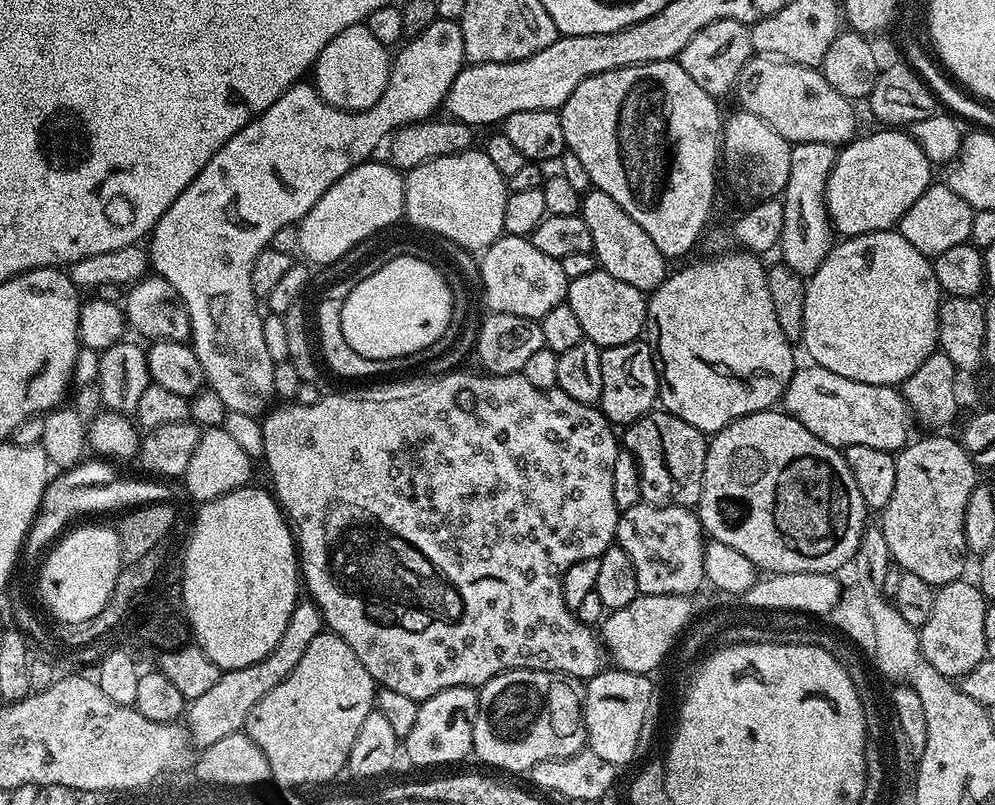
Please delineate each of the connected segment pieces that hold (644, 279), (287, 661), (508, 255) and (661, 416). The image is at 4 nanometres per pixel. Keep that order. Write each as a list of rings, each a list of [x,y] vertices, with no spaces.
[[[597,188],[583,193],[578,215],[590,230],[592,252],[597,265],[606,274],[614,274],[614,278],[645,294],[651,294],[670,275],[669,257],[664,256],[658,246],[654,246],[650,234],[646,234],[646,230],[642,230],[642,226],[638,226],[638,222],[634,222],[634,218],[630,218],[630,214],[626,214],[626,210],[622,210],[614,198],[610,198],[610,194]]]
[[[311,598],[297,599],[290,614],[290,622],[286,622],[286,634],[278,638],[278,646],[274,651],[250,666],[221,671],[218,682],[214,682],[210,690],[205,690],[187,705],[186,727],[193,745],[203,750],[214,746],[214,742],[219,742],[221,738],[241,731],[246,718],[250,718],[250,710],[254,710],[254,706],[258,706],[258,702],[262,702],[262,698],[266,698],[266,694],[270,694],[270,690],[274,690],[274,686],[278,686],[278,682],[285,680],[290,670],[298,666],[298,661],[302,654],[306,654],[310,642],[314,642],[314,638],[318,638],[322,631],[325,631],[324,619],[316,603]]]
[[[507,234],[499,236],[489,248],[483,249],[480,260],[480,284],[484,287],[484,304],[488,307],[489,313],[497,312],[498,314],[514,314],[521,316],[527,320],[540,321],[546,314],[550,314],[550,310],[554,310],[554,306],[565,303],[568,298],[568,279],[566,274],[562,274],[562,266],[560,261],[550,258],[550,254],[542,254],[542,250],[538,250],[538,246],[532,244],[531,239],[527,236],[509,236]]]
[[[653,410],[622,432],[622,448],[638,462],[640,499],[654,506],[678,506],[695,509],[702,498],[702,482],[706,470],[708,440],[690,422],[682,422],[674,414]]]

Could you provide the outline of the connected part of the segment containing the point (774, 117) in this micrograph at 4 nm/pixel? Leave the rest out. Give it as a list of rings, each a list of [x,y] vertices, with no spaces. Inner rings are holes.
[[[753,54],[738,74],[734,96],[740,99],[743,111],[762,118],[766,126],[778,130],[791,145],[826,142],[843,146],[858,132],[853,101],[838,94],[816,68],[791,64],[789,60]]]

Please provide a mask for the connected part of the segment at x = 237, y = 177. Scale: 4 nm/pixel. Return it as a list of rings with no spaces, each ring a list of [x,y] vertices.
[[[436,19],[433,24],[426,26],[426,30],[422,30],[422,34],[411,37],[400,50],[401,52],[397,56],[395,53],[391,57],[392,69],[386,82],[386,90],[382,90],[382,98],[378,98],[378,102],[374,102],[374,106],[370,106],[365,112],[344,112],[341,108],[330,106],[323,100],[311,83],[297,82],[293,84],[286,90],[286,94],[282,94],[282,98],[278,98],[278,102],[274,102],[274,106],[270,106],[265,112],[253,116],[245,128],[238,130],[238,134],[234,134],[234,138],[227,140],[217,150],[214,158],[210,158],[210,162],[206,162],[206,166],[202,166],[198,178],[194,178],[194,182],[190,182],[190,186],[186,186],[186,190],[182,190],[182,194],[178,194],[178,198],[174,198],[170,210],[166,210],[166,214],[162,214],[162,218],[150,233],[150,241],[152,240],[152,248],[150,247],[151,267],[154,269],[155,275],[166,278],[166,282],[170,282],[170,286],[174,286],[174,290],[178,290],[190,318],[190,326],[192,327],[190,343],[192,349],[198,354],[198,362],[202,362],[207,387],[212,388],[214,394],[218,394],[218,398],[222,398],[222,402],[226,402],[229,412],[250,414],[257,418],[263,417],[273,403],[271,400],[274,400],[276,396],[274,361],[270,358],[270,353],[266,351],[266,338],[262,334],[264,316],[262,311],[260,312],[259,306],[256,305],[259,304],[258,298],[250,286],[250,270],[254,270],[254,258],[258,258],[258,254],[262,254],[262,250],[271,245],[274,234],[278,234],[278,230],[282,230],[282,226],[287,224],[299,225],[300,221],[304,219],[304,215],[314,206],[314,202],[318,202],[318,198],[322,198],[322,194],[326,194],[326,190],[330,190],[330,186],[334,186],[334,182],[338,182],[338,178],[342,178],[342,174],[354,170],[360,164],[371,161],[373,159],[372,151],[380,143],[383,142],[384,144],[400,128],[415,125],[420,121],[427,121],[433,115],[431,112],[443,105],[454,78],[458,78],[458,74],[466,66],[462,30],[459,23],[454,20]]]

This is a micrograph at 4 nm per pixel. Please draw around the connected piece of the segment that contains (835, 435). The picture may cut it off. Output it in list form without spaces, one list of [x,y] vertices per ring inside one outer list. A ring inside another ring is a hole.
[[[809,363],[807,367],[797,367],[795,374],[790,378],[782,397],[782,408],[788,415],[802,422],[802,426],[806,426],[810,434],[841,450],[850,446],[874,446],[874,450],[886,450],[895,454],[909,443],[908,431],[914,428],[914,417],[909,412],[908,403],[904,401],[903,395],[895,387],[854,382],[854,378],[842,378],[842,374],[834,374],[834,370],[826,370],[814,363]]]

